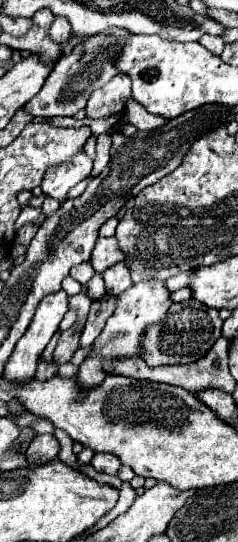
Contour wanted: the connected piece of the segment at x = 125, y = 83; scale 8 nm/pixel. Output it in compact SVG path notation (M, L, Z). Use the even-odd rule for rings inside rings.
M116 75L110 83L106 83L104 87L96 89L94 95L90 95L86 113L90 119L122 113L124 97L128 95L130 95L130 79L126 79L126 75Z

